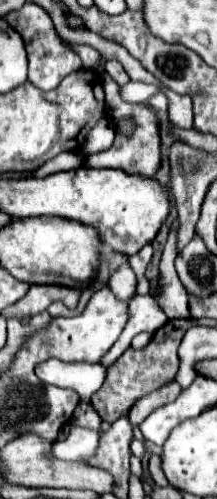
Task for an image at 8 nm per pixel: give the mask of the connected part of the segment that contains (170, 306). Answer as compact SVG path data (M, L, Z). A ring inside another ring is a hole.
M177 218L171 224L169 236L167 236L167 244L163 248L161 254L161 264L159 264L159 294L155 296L157 304L161 306L161 310L169 316L169 320L173 318L189 318L189 310L187 310L187 292L185 286L181 284L181 280L177 278L173 260L177 256Z

